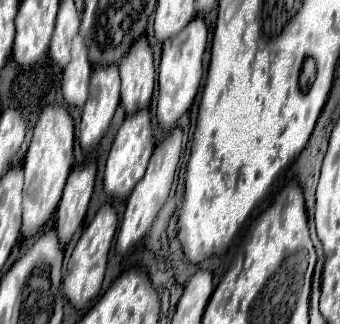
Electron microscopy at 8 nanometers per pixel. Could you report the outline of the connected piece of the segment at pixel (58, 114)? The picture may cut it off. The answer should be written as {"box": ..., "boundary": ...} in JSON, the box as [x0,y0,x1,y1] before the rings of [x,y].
{"box":[23,105,73,237],"boundary":[[[47,105],[33,131],[33,141],[25,155],[25,199],[23,199],[23,237],[33,237],[55,213],[65,181],[73,167],[73,119],[61,105]]]}

